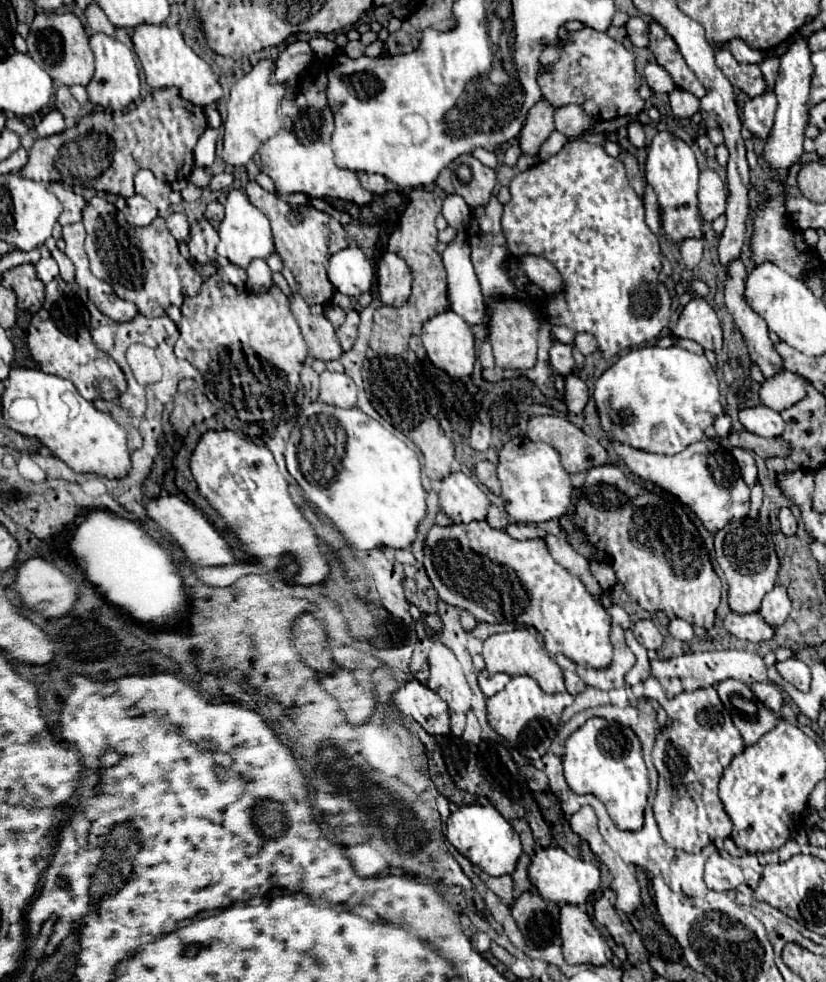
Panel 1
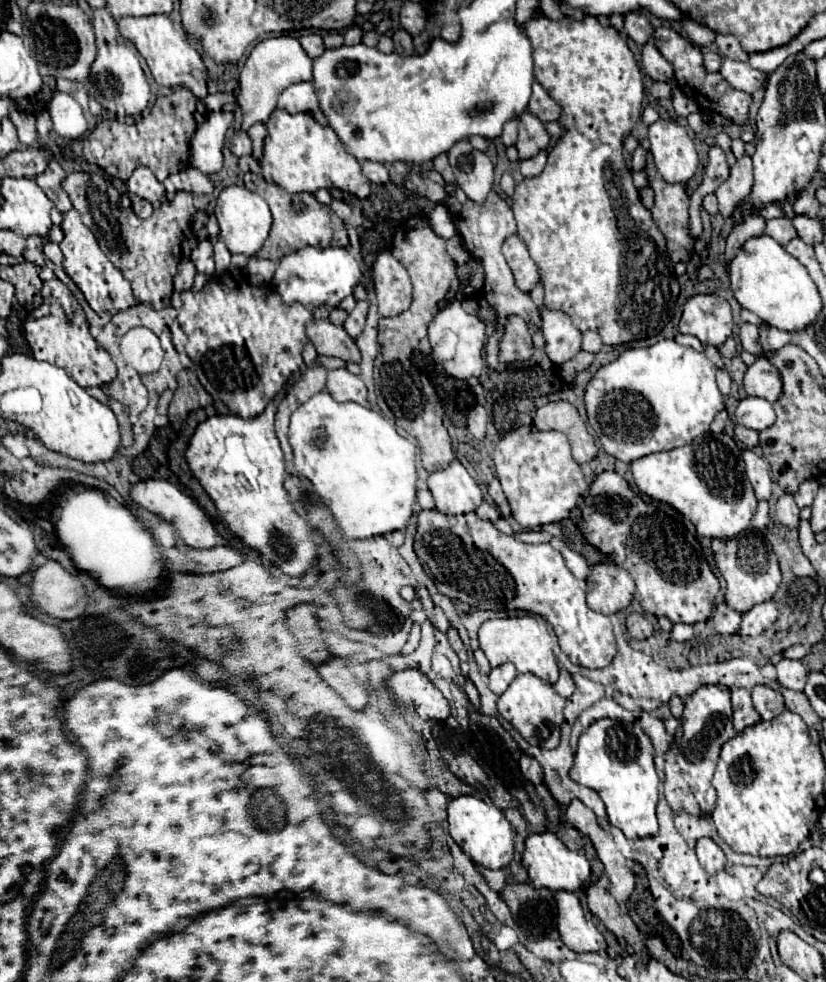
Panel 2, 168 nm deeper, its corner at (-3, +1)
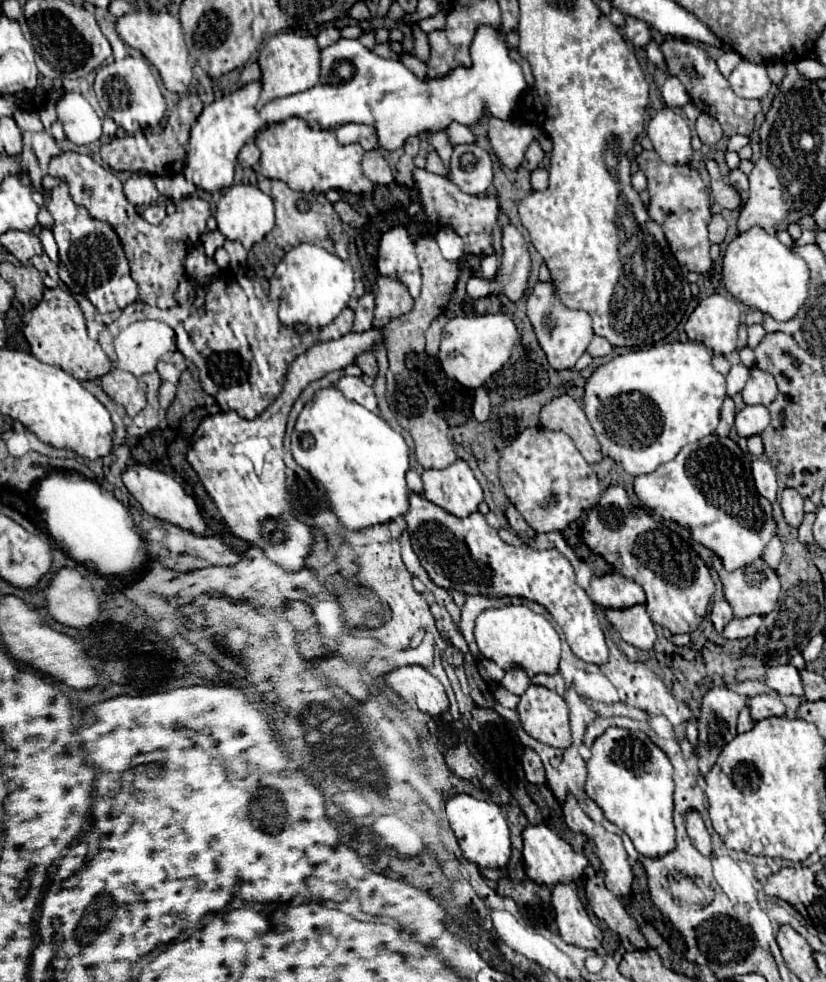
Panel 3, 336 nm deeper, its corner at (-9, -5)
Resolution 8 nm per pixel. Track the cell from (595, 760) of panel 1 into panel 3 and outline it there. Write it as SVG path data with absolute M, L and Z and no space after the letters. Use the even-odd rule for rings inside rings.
M612 726L594 740L592 758L588 760L586 794L602 808L612 824L630 836L640 854L660 858L674 850L674 768L668 756L644 732Z

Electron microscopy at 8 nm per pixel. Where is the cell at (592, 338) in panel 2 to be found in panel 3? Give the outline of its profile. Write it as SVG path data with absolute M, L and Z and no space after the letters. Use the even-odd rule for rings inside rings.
M594 336L594 340L588 346L588 354L590 356L608 356L612 352L612 344L606 338Z

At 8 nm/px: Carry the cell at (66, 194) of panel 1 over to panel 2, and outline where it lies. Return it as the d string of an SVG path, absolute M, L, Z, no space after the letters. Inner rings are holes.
M50 158L50 164L48 164L46 172L40 174L40 176L36 176L36 184L54 200L56 208L58 208L62 214L66 214L68 210L72 210L70 196L68 196L68 192L62 188L62 180L64 180L64 178L66 178L66 172L62 170L62 166L60 166L54 158Z

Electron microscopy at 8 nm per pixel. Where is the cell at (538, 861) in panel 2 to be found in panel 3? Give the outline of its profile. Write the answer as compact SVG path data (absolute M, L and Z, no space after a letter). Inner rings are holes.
M544 824L526 826L522 832L522 838L524 838L524 846L522 846L524 872L536 884L544 884L544 886L554 886L560 882L570 884L584 876L584 870L588 866L586 856L574 852L572 846L566 840L562 840L556 832L552 832L548 826L544 826Z

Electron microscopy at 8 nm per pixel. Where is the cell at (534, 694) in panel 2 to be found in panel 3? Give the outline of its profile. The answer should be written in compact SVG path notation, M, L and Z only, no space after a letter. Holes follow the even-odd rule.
M530 684L516 710L522 728L532 738L554 748L568 748L572 744L568 706L560 694L544 686Z

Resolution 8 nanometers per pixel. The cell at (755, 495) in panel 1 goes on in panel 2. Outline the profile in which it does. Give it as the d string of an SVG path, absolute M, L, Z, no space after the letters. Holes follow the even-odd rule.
M760 500L758 502L758 508L754 512L754 520L752 520L752 526L756 530L764 530L768 524L768 502L766 500Z

